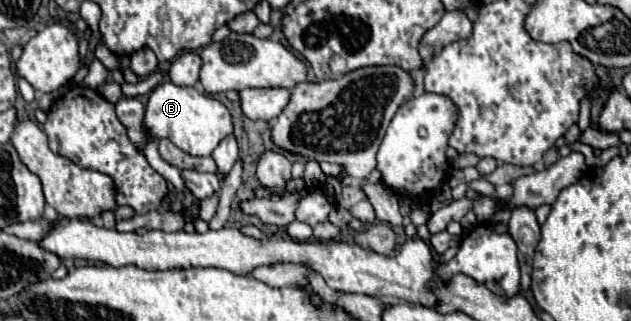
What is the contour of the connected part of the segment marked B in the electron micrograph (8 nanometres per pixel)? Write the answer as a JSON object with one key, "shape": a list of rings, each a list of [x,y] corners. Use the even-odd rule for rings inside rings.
{"shape":[[[171,81],[161,83],[149,95],[143,125],[149,129],[153,137],[169,139],[181,151],[195,157],[209,157],[225,137],[233,135],[231,113],[221,101],[197,91],[195,87],[179,87]]]}

